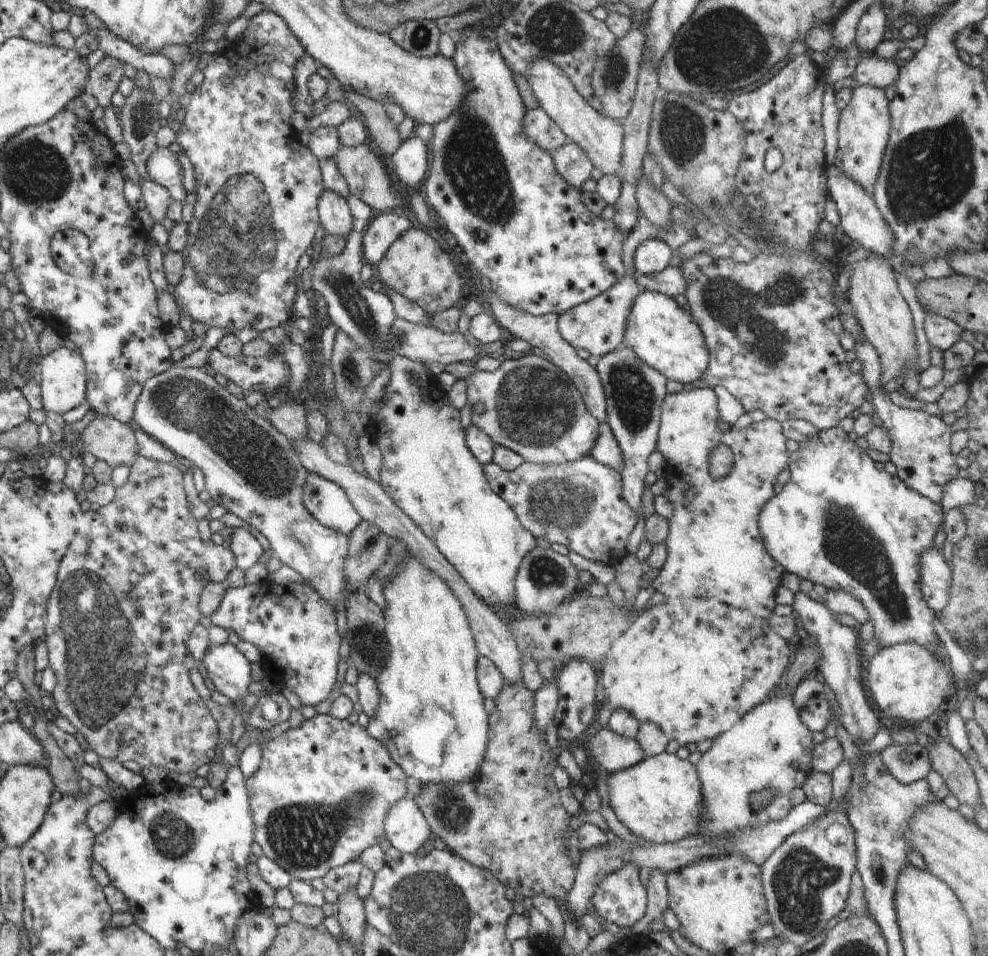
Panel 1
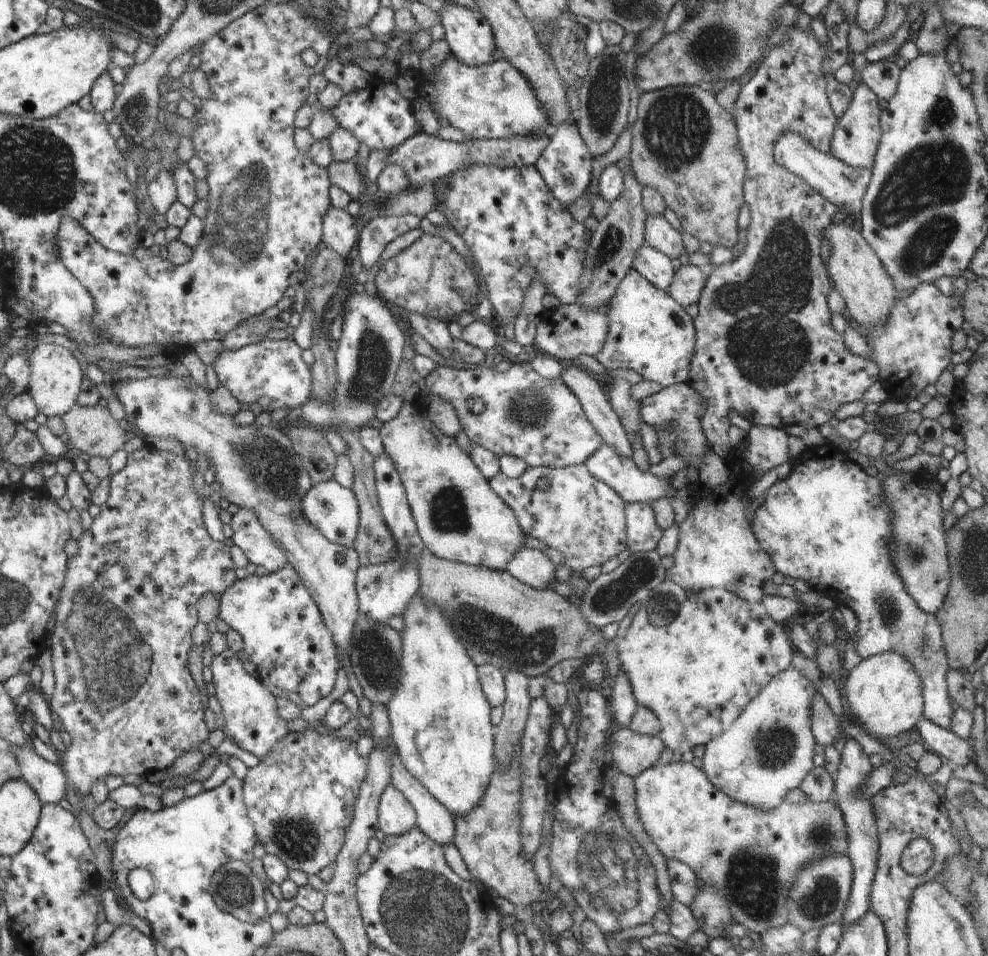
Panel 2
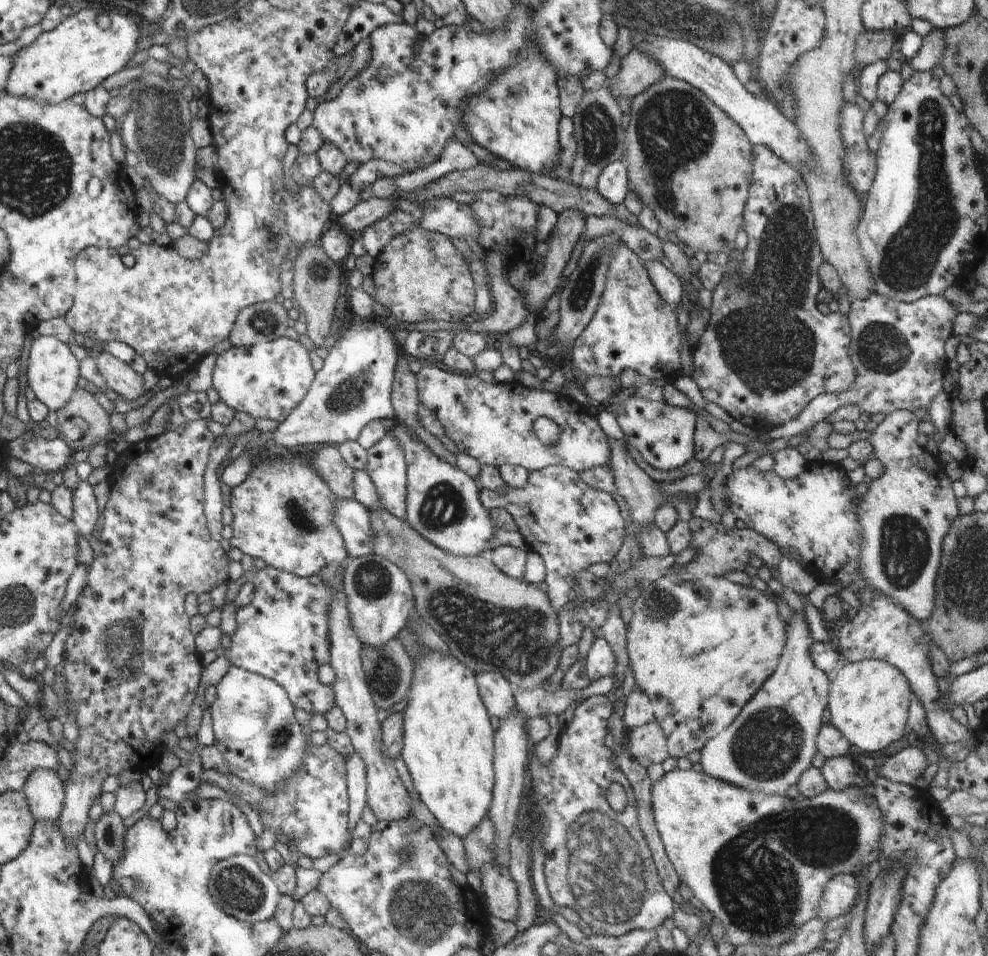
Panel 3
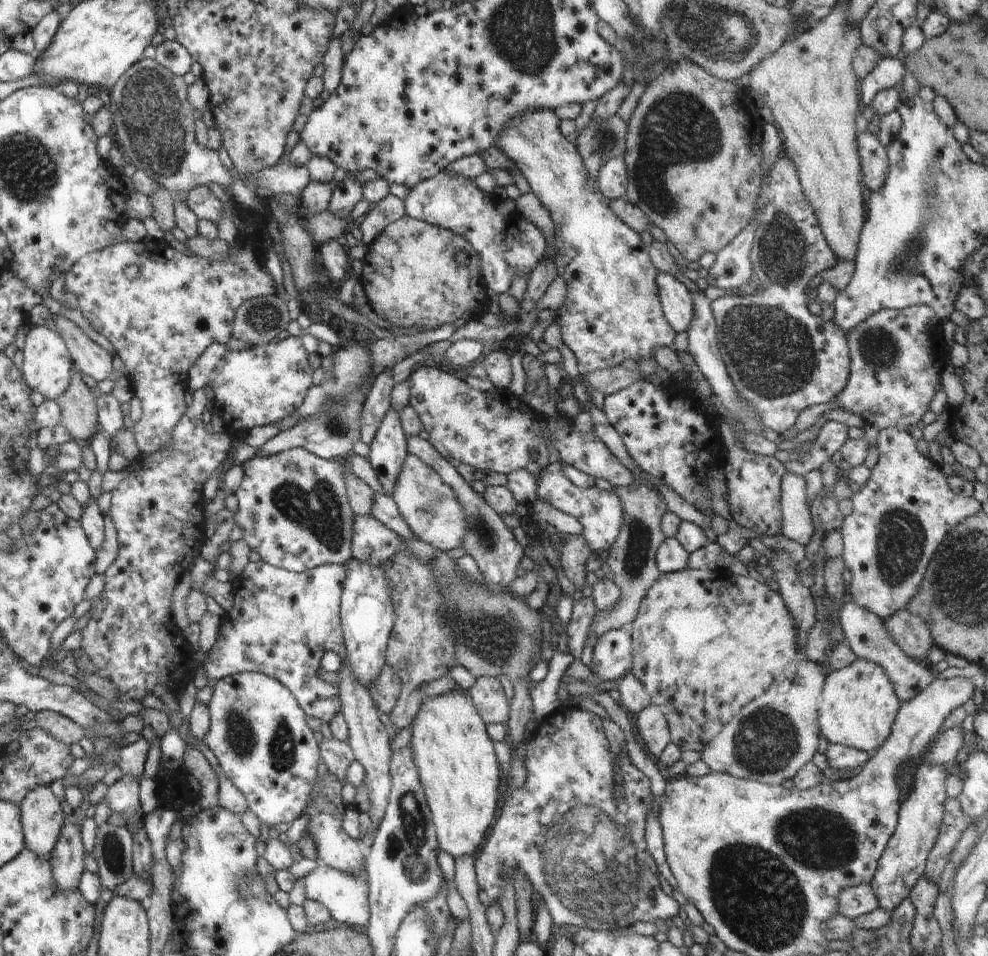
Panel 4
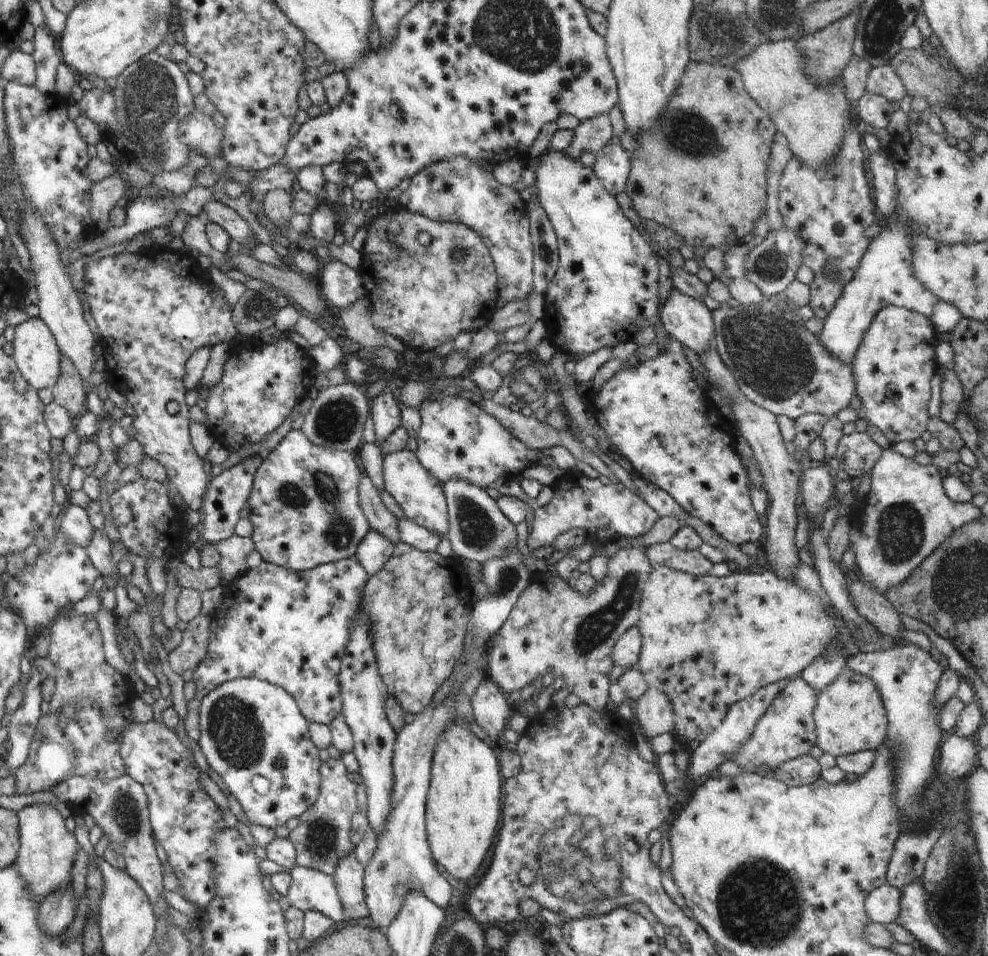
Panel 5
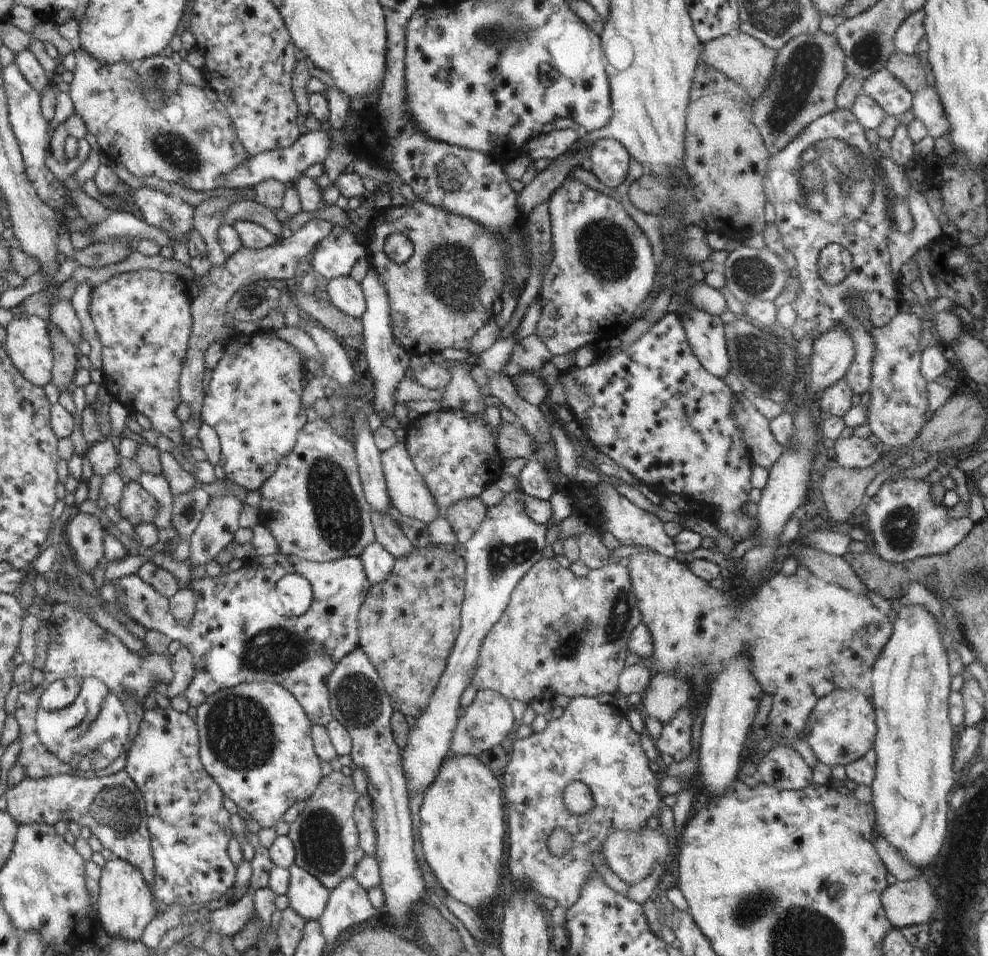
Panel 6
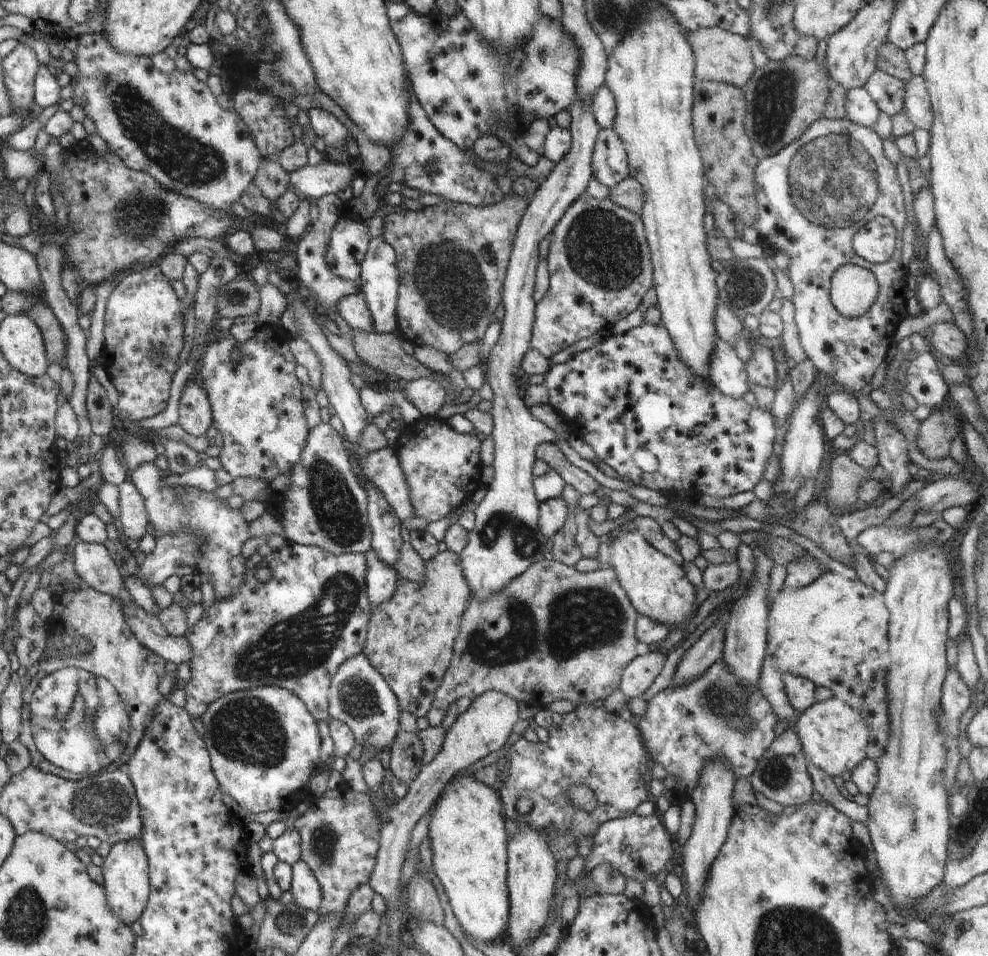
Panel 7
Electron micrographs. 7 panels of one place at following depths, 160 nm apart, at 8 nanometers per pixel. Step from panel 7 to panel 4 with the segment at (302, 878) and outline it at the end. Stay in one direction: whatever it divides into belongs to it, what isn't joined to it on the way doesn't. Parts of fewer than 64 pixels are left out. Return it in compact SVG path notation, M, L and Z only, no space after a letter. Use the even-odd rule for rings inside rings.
M320 864L304 877L305 898L320 902L327 908L331 918L344 926L367 926L371 916L367 872L345 873L344 871Z

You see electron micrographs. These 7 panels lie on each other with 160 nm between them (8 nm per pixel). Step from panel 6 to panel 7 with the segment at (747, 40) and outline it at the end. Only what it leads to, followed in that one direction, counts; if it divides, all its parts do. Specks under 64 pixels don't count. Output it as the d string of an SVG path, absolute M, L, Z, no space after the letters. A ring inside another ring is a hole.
M710 27L688 32L687 37L694 51L695 78L698 81L723 82L743 89L757 69L748 41L743 36L718 27Z

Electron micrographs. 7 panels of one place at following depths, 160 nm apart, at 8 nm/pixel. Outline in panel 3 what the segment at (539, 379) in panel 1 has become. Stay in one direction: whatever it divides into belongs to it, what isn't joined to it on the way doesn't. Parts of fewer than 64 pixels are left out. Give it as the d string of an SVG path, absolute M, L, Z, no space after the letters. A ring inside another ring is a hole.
M425 364L417 376L417 390L422 405L427 406L436 415L446 431L446 436L456 444L460 452L470 454L482 465L501 467L505 464L521 466L528 472L539 471L550 465L564 465L581 471L594 467L610 465L610 447L606 433L602 431L598 421L586 409L587 402L582 399L569 398L560 392L527 387L520 382L490 383L482 381L477 373L455 374L432 364ZM546 416L554 420L560 429L560 436L555 444L543 444L532 429L536 418Z

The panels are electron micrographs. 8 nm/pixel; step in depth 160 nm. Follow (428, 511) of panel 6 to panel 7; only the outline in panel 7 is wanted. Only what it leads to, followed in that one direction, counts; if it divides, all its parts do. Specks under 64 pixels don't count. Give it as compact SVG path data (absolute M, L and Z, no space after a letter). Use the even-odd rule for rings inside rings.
M386 446L371 452L364 461L353 461L363 466L362 469L355 468L357 474L368 479L386 497L401 522L417 516L396 448Z

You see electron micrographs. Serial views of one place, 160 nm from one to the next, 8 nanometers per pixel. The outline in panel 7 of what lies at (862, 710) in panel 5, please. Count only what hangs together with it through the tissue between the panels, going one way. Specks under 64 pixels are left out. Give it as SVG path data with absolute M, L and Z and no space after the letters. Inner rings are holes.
M838 697L816 701L800 715L794 730L807 760L832 778L840 776L842 772L851 772L867 757L865 748L869 741L869 728L866 721L857 710Z

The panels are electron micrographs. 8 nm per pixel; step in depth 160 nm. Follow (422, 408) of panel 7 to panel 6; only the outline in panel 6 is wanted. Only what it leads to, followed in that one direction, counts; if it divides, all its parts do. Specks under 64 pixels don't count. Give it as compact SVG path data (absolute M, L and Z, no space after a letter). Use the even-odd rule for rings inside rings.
M411 355L408 373L412 380L428 390L442 390L451 379L449 370L433 363L431 355Z

